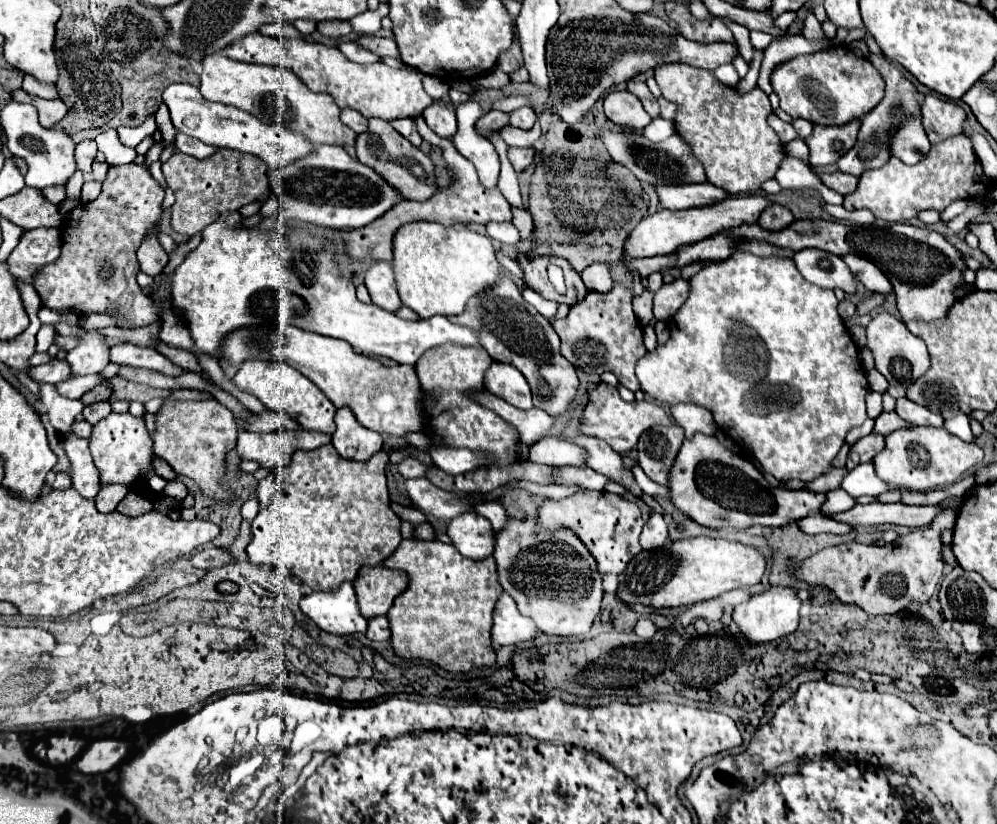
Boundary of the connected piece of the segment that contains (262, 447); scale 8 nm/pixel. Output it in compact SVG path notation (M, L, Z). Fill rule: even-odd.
M240 431L236 441L236 453L242 459L252 459L260 467L278 469L290 463L296 449L318 449L330 443L330 435L318 431L274 431L274 433L254 433Z

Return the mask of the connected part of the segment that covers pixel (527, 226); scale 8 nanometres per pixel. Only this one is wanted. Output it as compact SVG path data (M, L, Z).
M512 207L512 223L518 227L522 239L526 239L532 233L532 217L528 211L520 209L520 207Z

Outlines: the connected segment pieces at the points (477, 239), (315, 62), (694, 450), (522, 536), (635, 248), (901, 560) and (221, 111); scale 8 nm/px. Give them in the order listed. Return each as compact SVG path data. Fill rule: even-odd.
M408 223L398 229L394 235L394 273L396 273L396 285L398 295L406 307L410 307L414 313L418 313L422 319L434 317L434 315L460 315L466 309L466 303L470 297L480 295L494 287L502 275L506 275L504 267L494 257L492 239L480 233L474 233L470 229L462 227L442 227L438 223Z
M244 35L238 43L230 43L230 47L222 49L222 55L246 61L246 63L258 63L258 65L278 65L292 73L296 73L308 89L318 93L328 93L334 97L336 105L350 107L360 111L364 117L378 117L384 121L402 119L402 117L418 117L426 107L436 103L438 99L432 99L422 85L422 73L414 71L406 65L394 69L380 63L372 65L358 65L342 55L336 47L326 47L320 43L310 43L304 39L278 39L268 35Z
M696 433L692 439L684 439L678 457L670 471L672 503L692 521L710 527L752 527L752 525L786 525L806 517L810 511L818 511L826 501L826 495L812 493L808 489L782 489L766 483L762 473L746 459L724 447L716 437Z
M512 483L506 485L506 493L516 499L516 507L524 513L524 519L510 517L508 525L496 533L492 557L498 565L500 585L508 595L514 597L520 613L532 617L542 633L564 637L586 635L592 627L592 621L600 613L604 595L602 575L598 573L596 559L568 527L536 531L536 513L548 497L512 487Z
M748 195L748 197L728 197L714 205L706 207L692 207L684 211L656 211L650 217L644 217L636 229L630 233L626 241L626 249L632 257L656 257L656 255L668 255L674 253L680 245L702 241L722 227L736 227L742 223L756 223L760 213L770 205L766 197L760 195Z
M944 509L926 529L916 529L884 547L862 545L856 541L826 547L802 561L796 575L810 585L820 585L834 591L842 603L860 605L870 615L904 611L910 601L926 603L934 595L944 569L942 531L954 527L954 521L956 513L952 509Z
M190 83L170 85L162 97L170 109L170 119L178 131L182 131L190 137L196 137L208 145L228 147L228 149L236 149L242 153L252 153L252 155L260 157L268 165L270 171L278 171L278 169L286 167L288 163L294 163L294 161L314 153L314 149L316 149L316 145L310 143L310 139L306 139L298 131L288 131L278 125L262 123L260 119L256 119L254 115L248 115L246 111L242 111L238 107L204 99L200 89Z

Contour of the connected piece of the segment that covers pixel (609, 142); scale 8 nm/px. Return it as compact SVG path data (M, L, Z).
M618 127L618 129L600 129L600 137L610 153L610 157L628 167L640 181L646 181L650 185L682 185L682 183L704 183L704 169L692 155L690 147L682 141L680 135L672 135L666 141L654 143L646 139L640 131L634 131L630 127Z

